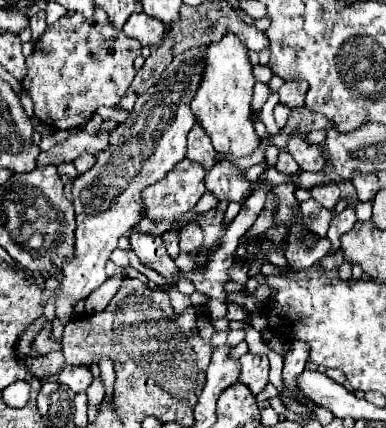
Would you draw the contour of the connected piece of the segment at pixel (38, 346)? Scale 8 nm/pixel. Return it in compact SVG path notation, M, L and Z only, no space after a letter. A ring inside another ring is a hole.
M48 321L44 328L36 335L32 343L31 356L35 354L45 355L50 351L61 350L61 342L57 342L49 337L50 328L52 328L52 321Z

